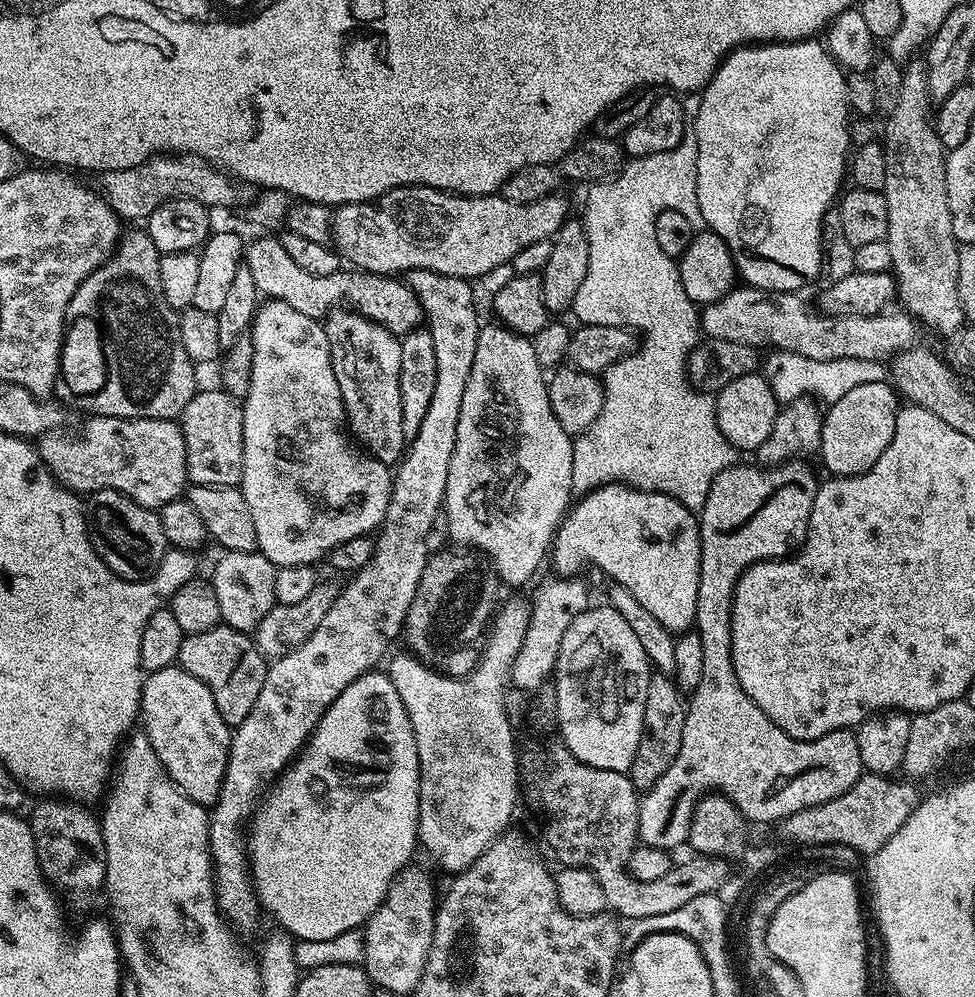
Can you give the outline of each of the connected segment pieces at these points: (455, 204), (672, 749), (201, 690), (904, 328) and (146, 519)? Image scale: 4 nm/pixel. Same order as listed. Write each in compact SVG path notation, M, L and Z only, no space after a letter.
M411 184L410 186L402 186L390 190L386 194L379 196L377 200L367 200L361 204L341 204L332 212L332 234L331 243L334 245L335 251L339 253L345 261L348 260L357 269L374 272L377 274L407 274L410 270L434 270L438 274L446 274L454 278L462 278L463 280L475 281L475 276L484 276L487 272L492 272L495 268L500 268L511 262L518 254L518 250L522 250L526 246L530 246L530 242L542 242L543 240L552 240L559 233L560 228L570 219L568 212L568 200L561 194L553 194L544 196L541 200L535 200L529 204L519 204L518 202L510 202L504 199L503 195L493 194L491 196L462 196L453 194L443 188L427 188L421 184Z
M653 675L646 690L646 706L644 707L644 725L642 738L638 742L638 750L634 754L634 762L630 769L630 779L638 790L647 790L670 770L670 762L678 758L678 749L682 746L682 726L686 700L679 688L669 677Z
M179 666L149 672L144 677L144 689L140 692L139 719L142 721L142 731L150 738L150 746L154 746L154 754L158 754L158 762L162 762L166 774L170 774L178 790L199 804L215 804L224 781L233 729L222 722L222 714L218 714L218 706L214 706L214 694L210 694L208 687Z
M741 286L733 287L731 292L727 292L718 302L713 304L703 305L700 312L700 326L705 337L714 340L729 340L730 342L738 342L739 344L745 344L751 348L757 350L777 350L790 351L796 356L805 356L811 360L819 360L821 362L848 362L844 360L885 360L885 362L891 361L893 358L899 357L901 354L907 353L909 349L917 343L916 340L916 328L918 329L917 321L913 320L911 316L907 314L901 314L901 316L888 316L892 314L881 314L879 316L826 316L821 314L815 307L811 308L806 301L800 296L795 296L795 291L792 290L776 290L780 292L755 292L755 287L744 286L748 288L740 288Z
M98 490L83 501L88 537L110 572L124 580L147 580L154 576L170 545L162 534L159 511L142 506L114 490Z

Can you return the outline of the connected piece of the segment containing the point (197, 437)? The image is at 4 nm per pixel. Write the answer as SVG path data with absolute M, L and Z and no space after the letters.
M197 391L196 396L190 398L184 413L178 417L182 438L186 438L186 470L188 471L188 479L192 484L234 488L239 485L242 478L242 466L244 465L244 435L242 434L244 409L241 401L235 400L229 392L215 391Z

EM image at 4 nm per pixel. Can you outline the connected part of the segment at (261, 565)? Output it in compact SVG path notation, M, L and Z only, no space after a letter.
M259 550L225 551L223 555L224 557L217 562L212 576L210 575L214 594L218 594L221 621L239 632L255 633L258 622L262 622L262 618L266 618L266 614L270 614L270 610L277 605L274 594L277 565L271 564Z

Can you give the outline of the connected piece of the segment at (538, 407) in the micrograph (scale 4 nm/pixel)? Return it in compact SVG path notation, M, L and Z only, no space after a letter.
M499 322L485 323L478 334L478 350L474 350L474 366L470 366L470 378L466 378L466 391L462 394L462 411L458 413L458 438L454 442L454 458L450 458L450 474L446 474L446 494L444 495L444 506L442 509L443 515L448 515L448 536L453 540L453 545L463 546L468 550L475 550L477 553L483 554L490 561L491 567L494 569L497 577L501 581L504 580L508 584L524 584L536 571L540 568L540 563L545 563L546 557L549 555L552 542L556 539L556 529L560 527L561 520L564 519L569 511L570 505L574 500L572 490L572 446L574 443L573 437L566 434L566 430L562 430L562 426L558 422L558 418L554 418L554 410L550 406L550 398L548 397L548 380L546 379L545 369L541 368L538 358L534 354L534 346L531 339L527 336L521 336L512 331L511 328L505 328Z

